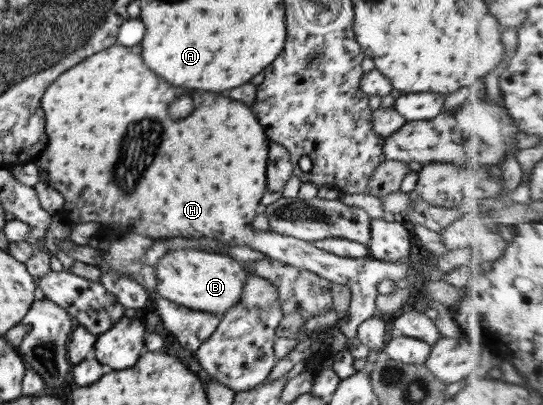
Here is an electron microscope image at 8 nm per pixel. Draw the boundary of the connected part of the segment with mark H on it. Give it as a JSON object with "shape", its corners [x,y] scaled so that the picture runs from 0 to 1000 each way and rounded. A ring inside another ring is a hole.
{"shape":[[[208,111],[208,116],[197,116],[160,146],[153,146],[149,156],[134,160],[131,170],[123,170],[120,180],[109,185],[109,195],[101,195],[79,230],[76,240],[76,269],[83,279],[83,333],[87,333],[87,363],[74,378],[64,398],[64,407],[76,430],[81,435],[85,454],[101,467],[112,486],[116,486],[116,509],[110,519],[110,531],[118,546],[134,556],[151,553],[160,548],[175,548],[182,553],[184,563],[179,583],[203,595],[203,590],[217,583],[219,578],[249,575],[271,585],[271,590],[304,590],[304,588],[341,588],[341,590],[363,590],[363,585],[374,585],[374,590],[389,590],[407,600],[414,607],[455,607],[462,615],[479,620],[488,632],[538,654],[540,659],[551,659],[562,669],[573,669],[582,674],[587,684],[608,694],[611,701],[637,704],[643,711],[646,728],[646,743],[643,743],[643,758],[637,763],[639,793],[628,800],[622,812],[639,835],[639,852],[648,837],[656,832],[656,807],[672,788],[680,788],[692,775],[689,765],[691,738],[694,726],[692,709],[696,699],[702,699],[707,689],[720,689],[729,696],[733,689],[751,684],[755,674],[764,674],[770,694],[797,691],[808,694],[818,689],[825,699],[831,716],[842,719],[864,706],[867,699],[886,699],[895,684],[893,664],[888,654],[866,654],[860,647],[849,642],[849,637],[831,637],[823,647],[797,647],[794,635],[785,627],[777,627],[770,644],[770,657],[757,664],[750,659],[744,647],[711,647],[705,642],[692,642],[683,635],[672,637],[634,637],[613,630],[611,625],[584,615],[575,598],[564,598],[551,590],[541,590],[530,583],[514,580],[506,573],[481,573],[466,570],[462,565],[464,536],[471,531],[471,511],[479,501],[481,486],[484,486],[484,472],[490,467],[488,432],[494,375],[494,346],[488,338],[483,314],[477,314],[473,294],[466,289],[466,279],[448,259],[448,254],[436,254],[429,244],[418,244],[418,240],[396,240],[389,254],[374,254],[370,264],[370,284],[348,284],[333,299],[311,299],[308,294],[308,259],[330,240],[330,230],[337,230],[333,215],[315,215],[308,210],[297,190],[282,185],[282,175],[274,175],[263,151],[260,151],[260,121],[256,111],[245,111],[245,116],[223,116],[223,111]]]}

